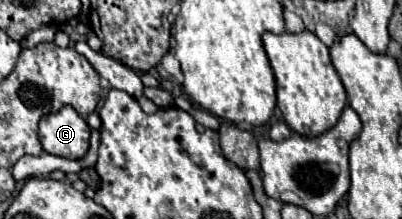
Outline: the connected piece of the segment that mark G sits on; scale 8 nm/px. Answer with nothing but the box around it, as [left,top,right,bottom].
[39,107,91,159]

